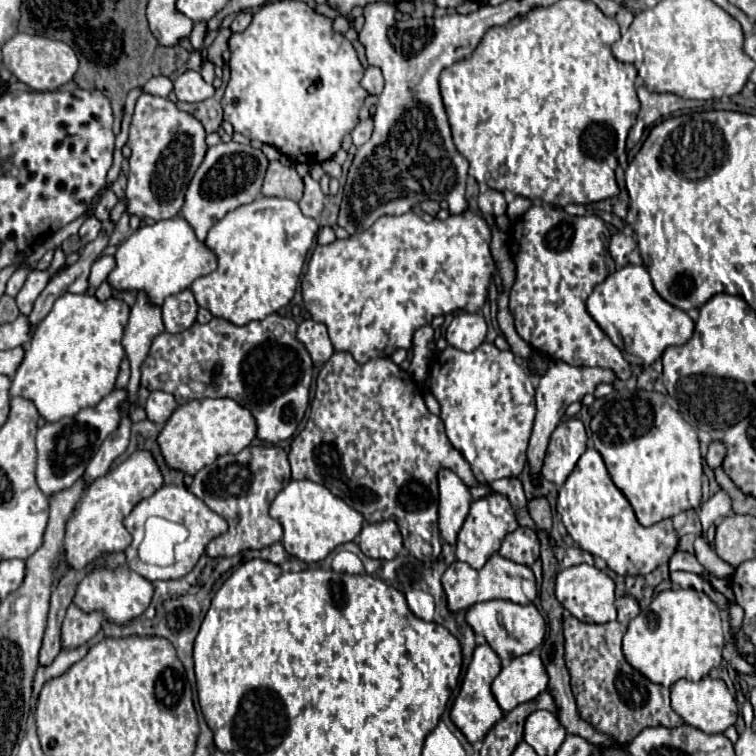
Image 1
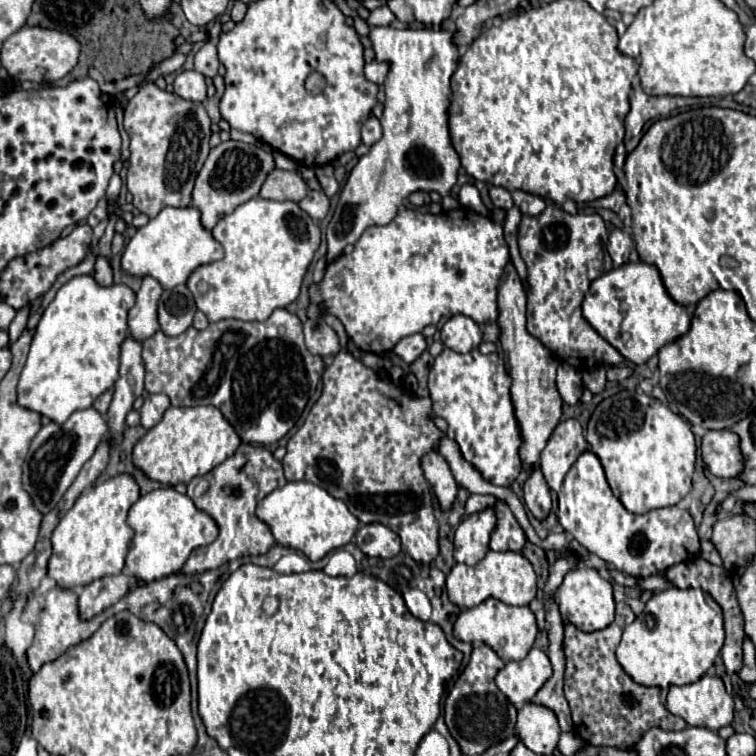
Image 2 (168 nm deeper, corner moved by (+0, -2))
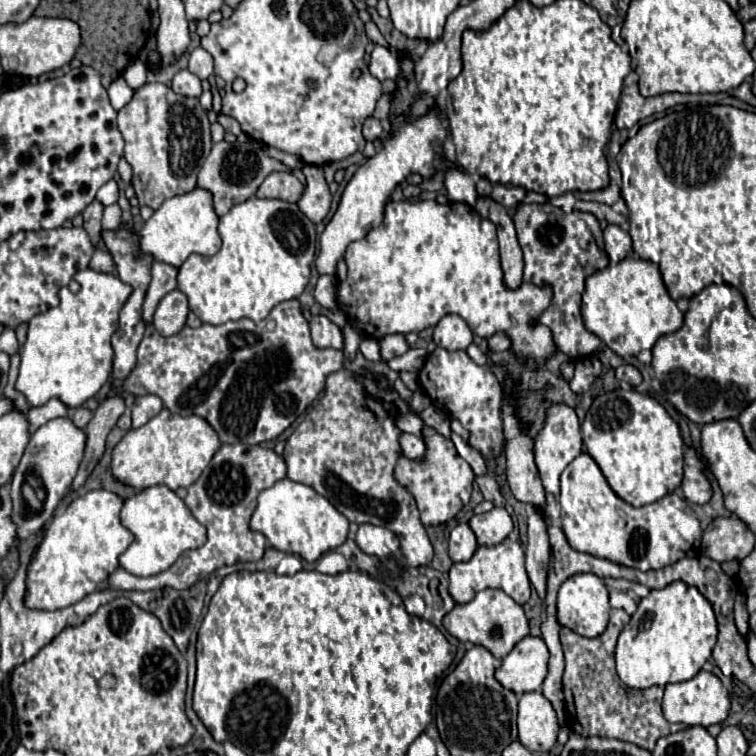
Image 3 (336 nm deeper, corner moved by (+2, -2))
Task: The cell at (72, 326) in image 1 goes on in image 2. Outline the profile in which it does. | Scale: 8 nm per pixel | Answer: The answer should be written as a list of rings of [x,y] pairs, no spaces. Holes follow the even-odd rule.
[[[91,274],[73,276],[69,282],[65,282],[57,290],[51,304],[43,310],[35,328],[31,350],[17,384],[17,402],[33,412],[39,412],[41,416],[51,418],[57,424],[65,422],[73,412],[89,408],[95,398],[99,398],[119,378],[119,348],[129,332],[127,312],[133,304],[135,292],[125,284],[99,286]]]

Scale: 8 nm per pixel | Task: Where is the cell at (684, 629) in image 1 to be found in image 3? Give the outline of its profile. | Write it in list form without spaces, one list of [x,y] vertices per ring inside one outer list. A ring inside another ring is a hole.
[[[671,582],[661,590],[651,590],[649,596],[639,602],[631,622],[621,630],[615,650],[617,674],[631,688],[685,682],[711,658],[715,642],[717,620],[709,600],[695,586]]]

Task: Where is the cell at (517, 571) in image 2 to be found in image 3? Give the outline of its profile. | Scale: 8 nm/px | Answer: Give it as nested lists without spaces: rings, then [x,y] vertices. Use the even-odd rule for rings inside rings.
[[[505,538],[497,546],[479,546],[477,552],[469,562],[453,564],[449,570],[449,594],[457,604],[467,604],[475,598],[477,592],[485,588],[499,588],[507,596],[511,596],[517,604],[525,604],[531,598],[531,582],[525,570],[525,558],[523,548],[519,542],[513,542],[511,538]]]

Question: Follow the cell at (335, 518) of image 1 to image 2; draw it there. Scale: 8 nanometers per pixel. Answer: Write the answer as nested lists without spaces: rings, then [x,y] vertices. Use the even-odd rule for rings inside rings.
[[[287,482],[283,488],[269,492],[257,504],[257,518],[271,528],[277,544],[303,552],[311,562],[317,562],[331,550],[349,544],[359,528],[359,520],[341,500],[329,496],[323,488],[311,482]]]

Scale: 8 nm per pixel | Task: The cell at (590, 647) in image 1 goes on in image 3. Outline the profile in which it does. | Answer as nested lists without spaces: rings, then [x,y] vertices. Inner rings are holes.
[[[611,610],[609,626],[597,638],[585,638],[569,628],[561,628],[561,644],[565,652],[565,674],[563,692],[567,704],[569,726],[583,738],[617,738],[637,744],[639,748],[653,750],[655,740],[671,732],[683,730],[683,724],[671,724],[661,712],[664,687],[651,686],[645,690],[629,688],[619,680],[615,671],[615,642],[623,626],[629,622],[625,610]]]

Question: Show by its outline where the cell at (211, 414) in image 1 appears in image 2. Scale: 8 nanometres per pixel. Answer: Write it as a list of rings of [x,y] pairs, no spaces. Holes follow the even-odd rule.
[[[215,406],[169,408],[161,422],[149,428],[133,446],[133,464],[143,470],[149,480],[157,480],[167,486],[175,486],[179,482],[189,484],[193,478],[207,474],[229,458],[239,444],[239,436]]]

